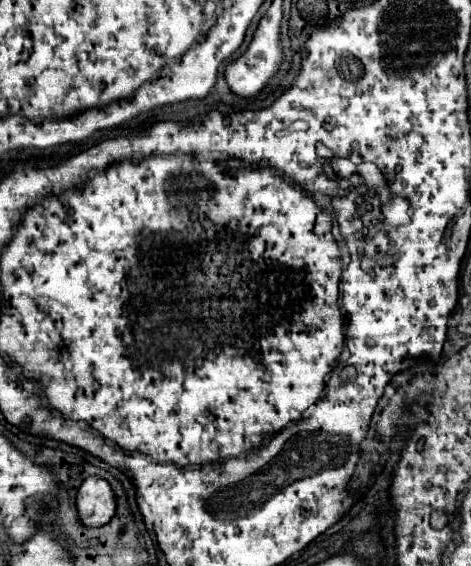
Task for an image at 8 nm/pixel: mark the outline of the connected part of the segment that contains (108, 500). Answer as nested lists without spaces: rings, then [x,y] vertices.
[[[87,478],[77,494],[79,520],[85,526],[105,526],[115,516],[117,500],[111,484],[105,478]]]

